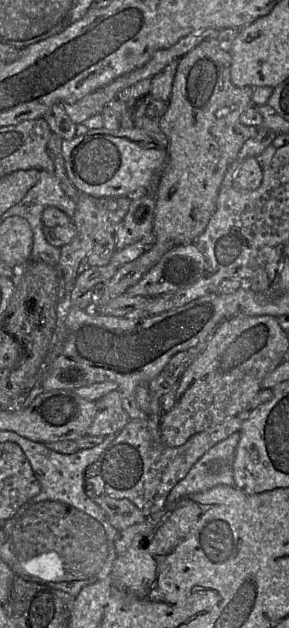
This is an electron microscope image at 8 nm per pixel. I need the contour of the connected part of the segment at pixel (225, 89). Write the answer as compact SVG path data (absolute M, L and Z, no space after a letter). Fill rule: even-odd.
M216 38L201 42L179 59L168 108L160 120L160 128L168 138L168 147L167 162L161 172L155 197L153 232L156 243L134 261L118 268L106 288L103 288L104 293L101 298L96 301L91 310L96 311L98 307L126 293L127 289L138 283L166 252L176 245L195 242L208 225L216 210L218 194L229 165L237 158L244 143L254 138L259 130L255 126L243 125L240 121L241 114L253 105L252 94L256 87L234 86L230 76L231 64L231 51L222 49Z

